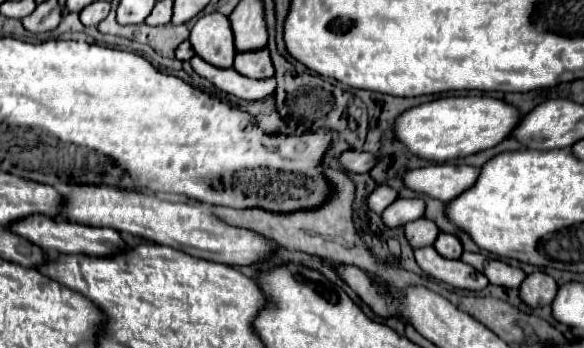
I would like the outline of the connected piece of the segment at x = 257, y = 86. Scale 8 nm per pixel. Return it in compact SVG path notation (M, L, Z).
M197 55L191 59L191 65L201 77L209 79L221 91L231 93L239 99L247 99L247 101L265 99L265 97L273 95L275 87L277 87L277 81L273 77L269 77L269 79L247 79L241 73L237 73L233 67L229 67L229 69L215 67L211 63L205 63Z

